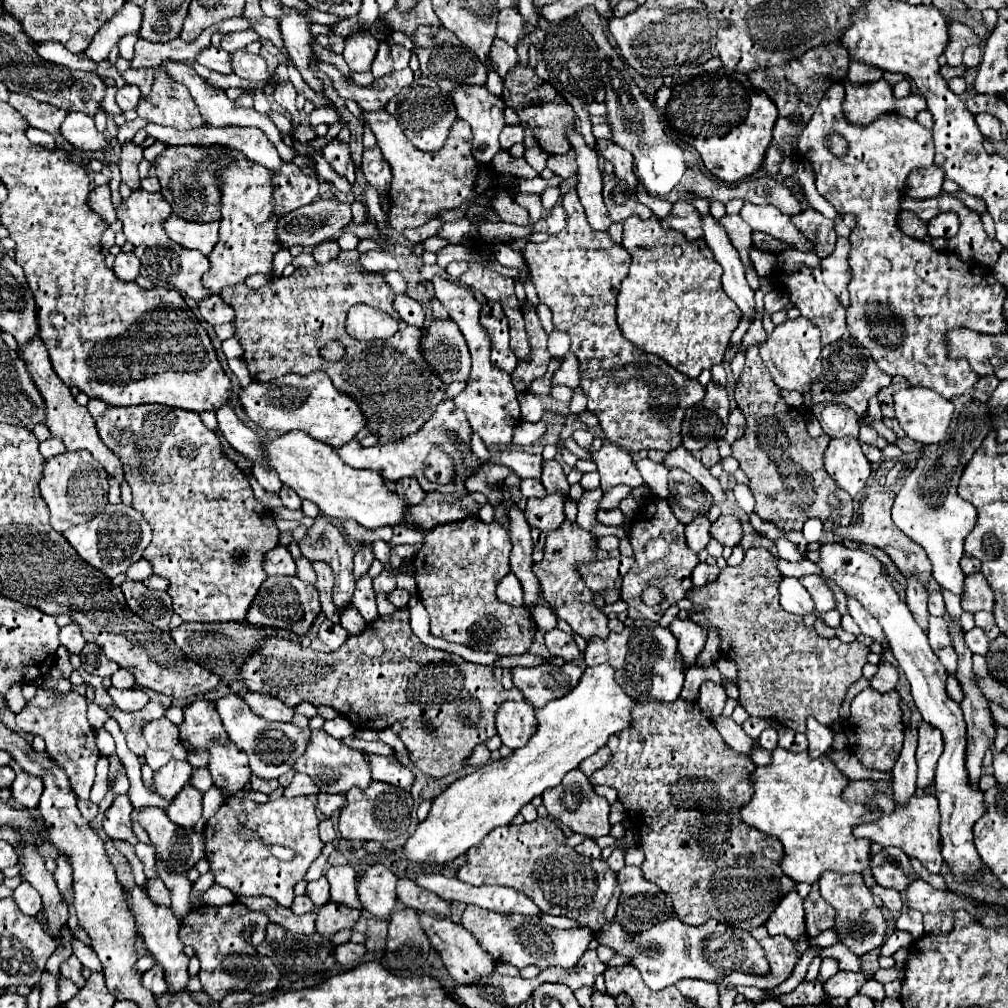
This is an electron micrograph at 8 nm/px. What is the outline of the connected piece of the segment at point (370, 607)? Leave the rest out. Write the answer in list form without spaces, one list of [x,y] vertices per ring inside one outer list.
[[[369,574],[363,576],[357,582],[357,588],[355,588],[355,594],[353,594],[351,604],[359,610],[359,614],[365,618],[365,622],[373,622],[379,616],[377,604],[375,604],[375,590],[373,590],[371,576]]]

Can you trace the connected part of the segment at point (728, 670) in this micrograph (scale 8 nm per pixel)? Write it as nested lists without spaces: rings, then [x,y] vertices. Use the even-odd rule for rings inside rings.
[[[719,658],[717,668],[719,668],[719,672],[723,674],[723,678],[725,678],[725,680],[729,680],[729,682],[737,684],[739,668],[737,668],[737,664],[735,664],[735,662],[731,662],[731,660],[727,660],[727,658]]]

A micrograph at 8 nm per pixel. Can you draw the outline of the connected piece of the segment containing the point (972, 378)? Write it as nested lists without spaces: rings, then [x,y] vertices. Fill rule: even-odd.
[[[841,82],[833,84],[827,88],[825,96],[821,98],[819,102],[819,108],[815,110],[813,118],[809,120],[809,124],[801,130],[799,138],[797,138],[797,150],[799,150],[799,156],[803,156],[805,160],[809,160],[815,168],[815,184],[817,184],[817,190],[819,194],[829,200],[837,212],[849,212],[855,216],[857,220],[857,226],[855,230],[851,232],[849,236],[849,242],[851,242],[851,252],[849,252],[849,266],[851,266],[851,282],[847,286],[849,290],[849,298],[851,298],[851,306],[847,306],[847,330],[851,334],[851,338],[855,338],[863,348],[867,348],[875,360],[875,364],[889,376],[903,376],[909,380],[911,386],[925,386],[925,388],[931,388],[935,392],[939,392],[941,396],[945,398],[953,398],[953,396],[959,396],[963,392],[967,392],[977,380],[979,376],[967,366],[967,360],[949,360],[947,358],[947,350],[945,350],[945,332],[947,330],[953,330],[953,328],[971,328],[971,330],[977,330],[977,332],[985,332],[985,334],[1001,334],[1005,332],[1007,328],[1007,322],[1005,322],[1005,316],[1003,316],[1003,300],[1007,298],[1007,288],[995,278],[995,274],[989,270],[989,268],[975,268],[963,260],[959,260],[955,254],[945,254],[945,250],[933,250],[927,242],[923,240],[915,240],[907,234],[903,234],[897,226],[897,214],[899,214],[899,206],[901,206],[901,198],[903,198],[903,188],[905,188],[905,180],[907,180],[907,174],[915,168],[928,168],[934,163],[935,147],[933,142],[932,131],[923,128],[917,120],[911,120],[911,118],[905,118],[901,114],[895,114],[895,112],[887,112],[887,114],[881,114],[879,118],[875,118],[875,122],[867,124],[867,126],[859,126],[859,124],[853,124],[845,118],[843,110],[841,110],[841,104],[843,104],[843,98],[845,98],[845,86]],[[835,132],[835,134],[841,134],[847,144],[849,144],[849,152],[841,158],[837,158],[829,148],[827,148],[827,136]]]

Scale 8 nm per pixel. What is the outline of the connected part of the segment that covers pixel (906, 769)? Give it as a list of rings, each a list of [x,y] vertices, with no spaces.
[[[911,706],[911,726],[905,726],[905,742],[903,742],[903,750],[895,762],[893,768],[893,796],[899,804],[905,804],[915,792],[915,778],[917,778],[917,762],[915,762],[915,734],[919,732],[919,722],[921,722],[921,714],[917,706]]]

